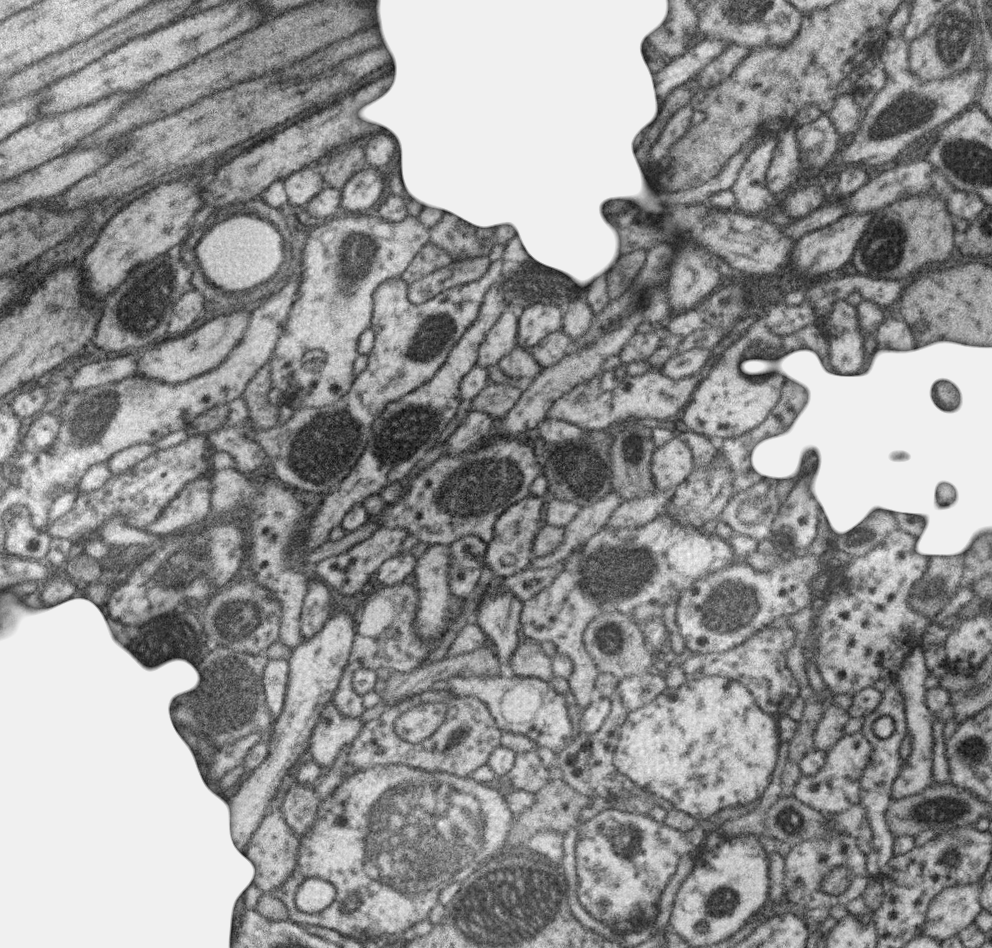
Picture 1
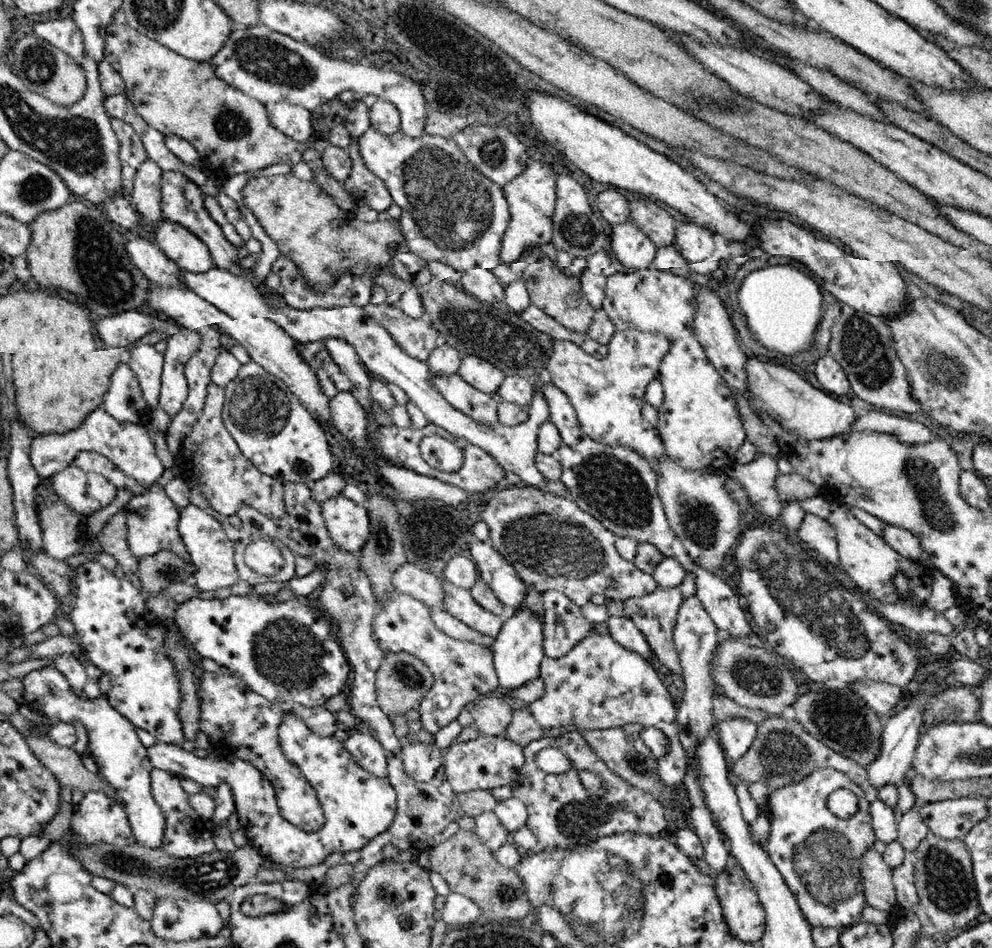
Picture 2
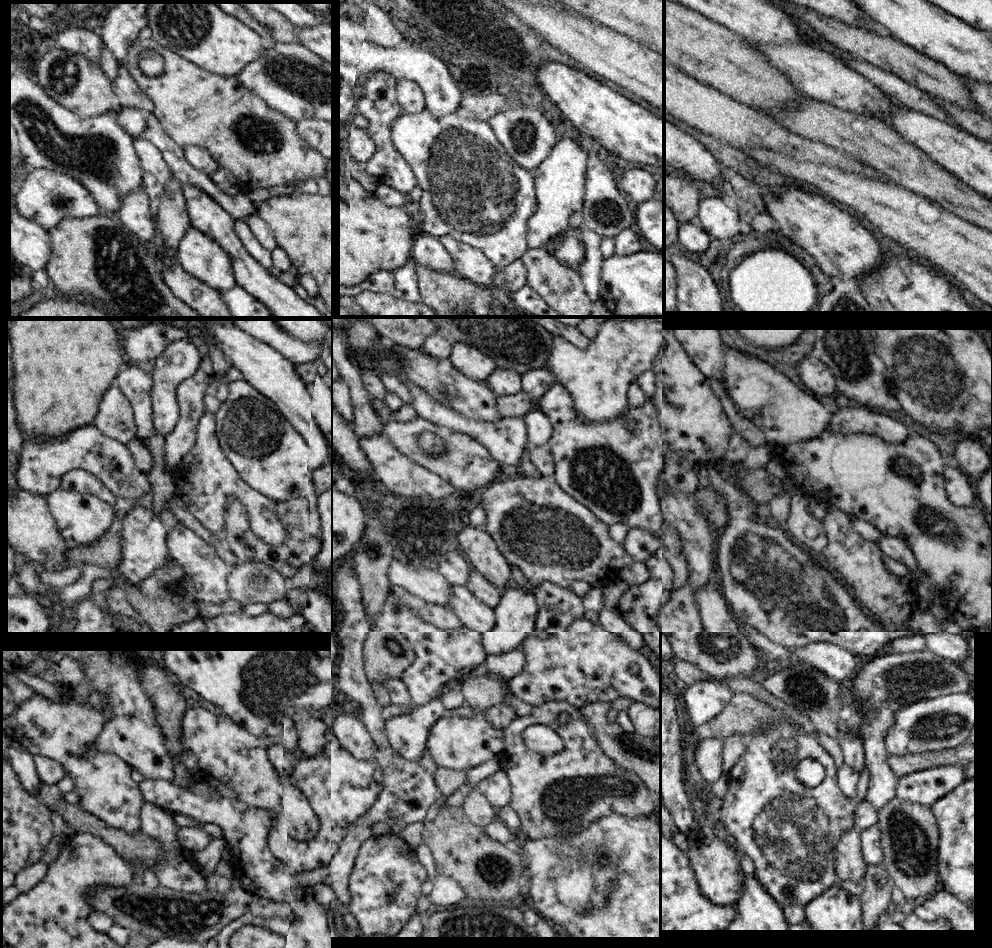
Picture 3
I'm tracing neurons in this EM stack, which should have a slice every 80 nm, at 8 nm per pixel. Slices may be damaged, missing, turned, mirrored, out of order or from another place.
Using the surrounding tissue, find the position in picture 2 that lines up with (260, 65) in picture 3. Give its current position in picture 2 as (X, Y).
(236, 49)

